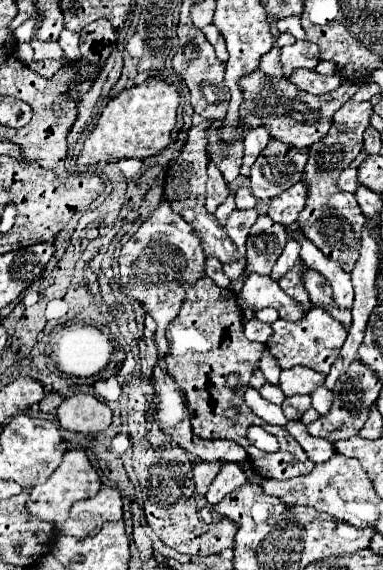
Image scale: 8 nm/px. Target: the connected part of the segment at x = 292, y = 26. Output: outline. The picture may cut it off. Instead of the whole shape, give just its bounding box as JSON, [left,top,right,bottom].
[277,16,305,40]

